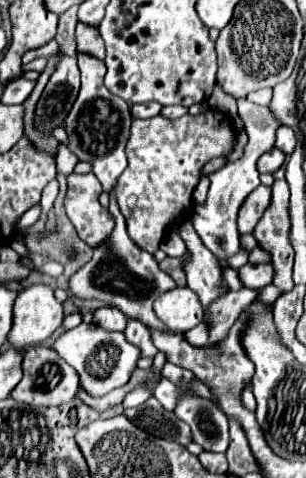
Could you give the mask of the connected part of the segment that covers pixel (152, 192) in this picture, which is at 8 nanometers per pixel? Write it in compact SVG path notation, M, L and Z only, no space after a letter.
M208 110L200 116L182 116L178 120L166 120L164 116L154 116L148 120L132 120L130 138L126 144L126 156L128 156L128 168L118 178L118 186L114 190L114 196L118 200L120 212L126 218L128 236L146 252L154 254L160 248L160 242L168 234L168 230L176 224L178 218L188 218L194 202L192 192L200 180L200 170L206 162L212 158L226 154L232 148L232 118L228 114L222 114L220 110Z

